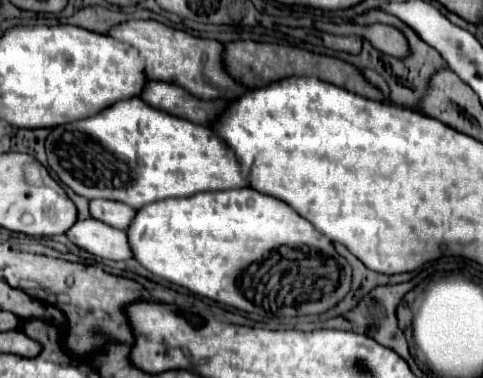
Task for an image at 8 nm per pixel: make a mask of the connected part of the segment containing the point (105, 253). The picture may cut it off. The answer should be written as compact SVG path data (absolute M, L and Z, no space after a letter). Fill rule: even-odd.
M78 220L66 236L90 254L108 260L128 260L132 258L128 236L124 230L112 228L100 220Z

